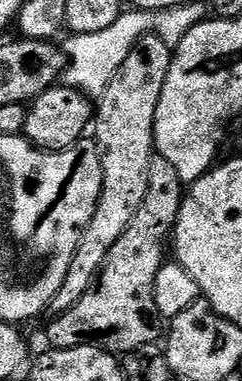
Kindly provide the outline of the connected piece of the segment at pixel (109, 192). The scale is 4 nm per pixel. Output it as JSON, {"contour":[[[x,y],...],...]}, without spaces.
{"contour":[[[158,35],[144,36],[98,97],[93,112],[93,139],[101,160],[103,189],[93,218],[77,246],[77,254],[73,254],[73,262],[69,262],[69,274],[65,274],[65,282],[61,282],[61,290],[57,290],[51,303],[52,313],[69,311],[93,287],[109,250],[113,250],[117,238],[125,234],[145,198],[147,171],[155,152],[155,110],[172,55],[172,49]]]}

